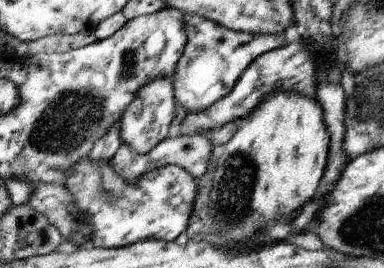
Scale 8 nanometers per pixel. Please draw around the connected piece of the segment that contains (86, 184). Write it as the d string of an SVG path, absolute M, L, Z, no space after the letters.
M83 158L76 166L74 175L66 181L65 187L72 193L82 213L80 218L94 229L89 244L95 248L122 248L152 239L172 242L185 231L193 211L193 201L197 197L197 183L193 175L175 164L153 170L137 180L125 181L125 177L115 171L111 162L94 162Z

